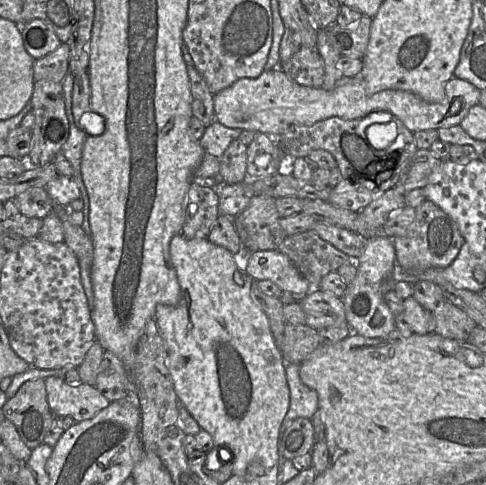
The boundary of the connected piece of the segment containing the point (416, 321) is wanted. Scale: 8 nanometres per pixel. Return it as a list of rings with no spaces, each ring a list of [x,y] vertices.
[[[413,296],[403,300],[403,312],[395,317],[395,325],[404,334],[426,335],[434,333],[432,313],[425,310]]]

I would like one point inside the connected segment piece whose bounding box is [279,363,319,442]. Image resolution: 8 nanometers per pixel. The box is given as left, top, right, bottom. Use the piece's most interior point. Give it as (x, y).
(303, 400)

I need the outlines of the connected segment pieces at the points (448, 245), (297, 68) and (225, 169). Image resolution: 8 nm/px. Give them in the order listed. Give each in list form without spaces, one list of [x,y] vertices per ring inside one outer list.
[[[426,199],[416,208],[413,223],[392,241],[397,263],[408,275],[417,275],[430,268],[448,267],[459,254],[465,239],[456,222],[435,203]]]
[[[300,46],[298,51],[281,64],[285,74],[302,86],[320,88],[324,82],[324,60],[317,47]]]
[[[235,139],[220,158],[221,184],[236,184],[247,179],[247,146]]]

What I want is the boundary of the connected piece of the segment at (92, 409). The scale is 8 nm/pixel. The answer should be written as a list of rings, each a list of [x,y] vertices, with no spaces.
[[[56,376],[45,379],[47,399],[55,417],[70,416],[76,422],[93,418],[110,401],[96,388],[80,382],[71,386]]]

